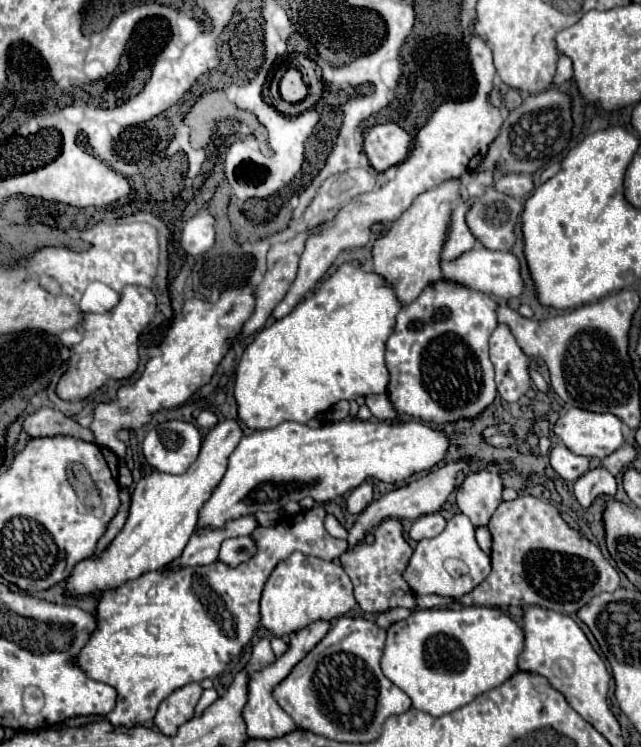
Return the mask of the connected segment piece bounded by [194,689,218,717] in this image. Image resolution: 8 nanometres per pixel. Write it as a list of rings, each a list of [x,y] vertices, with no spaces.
[[[206,689],[204,693],[202,693],[202,697],[200,697],[200,701],[198,701],[198,705],[196,705],[196,711],[194,711],[194,715],[196,717],[200,717],[214,701],[218,699],[218,693],[216,693],[216,689]]]

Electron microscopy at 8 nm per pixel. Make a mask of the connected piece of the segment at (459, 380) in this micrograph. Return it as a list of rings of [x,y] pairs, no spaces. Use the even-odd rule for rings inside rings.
[[[450,281],[428,285],[416,301],[402,307],[396,317],[394,333],[386,343],[386,367],[390,373],[388,399],[396,413],[406,413],[414,419],[434,421],[438,425],[480,415],[496,397],[494,367],[488,359],[488,339],[496,327],[496,301],[486,293]]]

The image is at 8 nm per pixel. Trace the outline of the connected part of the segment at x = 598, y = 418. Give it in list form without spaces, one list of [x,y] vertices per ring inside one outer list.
[[[576,407],[560,415],[552,431],[572,453],[588,459],[604,459],[624,443],[620,419]]]

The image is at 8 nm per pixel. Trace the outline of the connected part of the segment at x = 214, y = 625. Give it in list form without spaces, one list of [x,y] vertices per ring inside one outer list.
[[[320,505],[312,507],[310,511],[308,509],[300,511],[298,515],[286,517],[286,519],[288,521],[272,525],[272,527],[256,527],[256,531],[250,535],[252,541],[256,543],[256,553],[248,561],[240,563],[238,567],[230,567],[218,561],[218,563],[202,565],[202,567],[178,567],[176,571],[172,569],[148,571],[140,575],[138,579],[126,581],[120,587],[100,591],[98,607],[96,607],[96,629],[90,635],[88,643],[82,647],[82,651],[72,659],[72,663],[78,665],[90,679],[112,685],[118,693],[116,707],[108,715],[76,717],[58,723],[52,729],[60,731],[64,727],[86,727],[90,723],[98,723],[104,719],[114,727],[130,729],[136,725],[144,725],[146,721],[152,721],[160,701],[166,699],[174,689],[192,681],[200,683],[206,677],[210,679],[218,677],[228,665],[228,661],[234,659],[242,651],[242,647],[252,639],[260,623],[262,587],[268,575],[272,573],[272,569],[282,559],[286,559],[294,551],[302,551],[306,555],[316,555],[330,561],[330,559],[340,557],[348,549],[346,539],[336,539],[328,535],[328,531],[324,529],[326,511]]]

